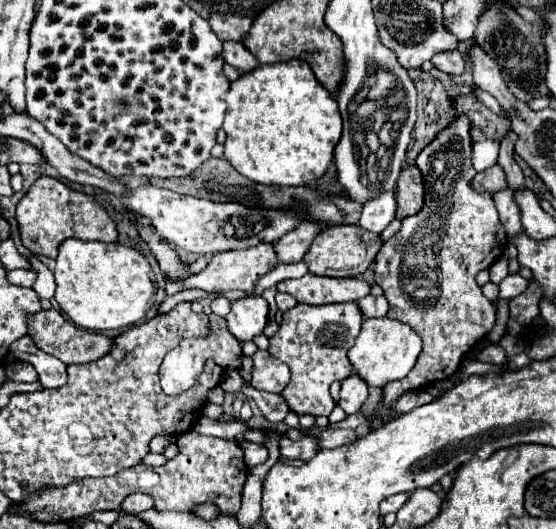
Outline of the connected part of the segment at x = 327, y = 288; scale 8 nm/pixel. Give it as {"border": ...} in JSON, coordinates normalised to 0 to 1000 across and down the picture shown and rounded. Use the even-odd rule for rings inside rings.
{"border":[[[550,516],[540,527],[514,527],[496,539],[500,550],[518,554],[550,577],[586,577],[586,573],[622,573],[644,569],[665,554],[665,539],[651,524],[597,527]]]}

